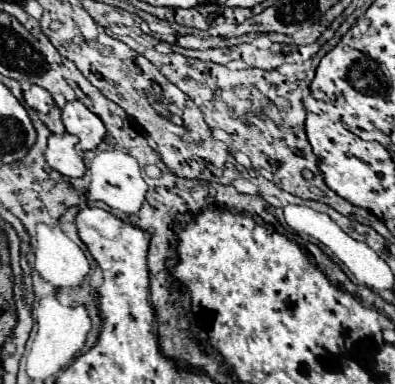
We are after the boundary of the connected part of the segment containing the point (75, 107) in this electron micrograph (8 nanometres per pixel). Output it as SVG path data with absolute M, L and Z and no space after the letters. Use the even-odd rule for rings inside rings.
M77 100L67 102L67 106L63 108L63 124L69 134L79 138L79 144L77 144L79 152L95 150L107 132L101 118L95 116L83 102L77 102Z

